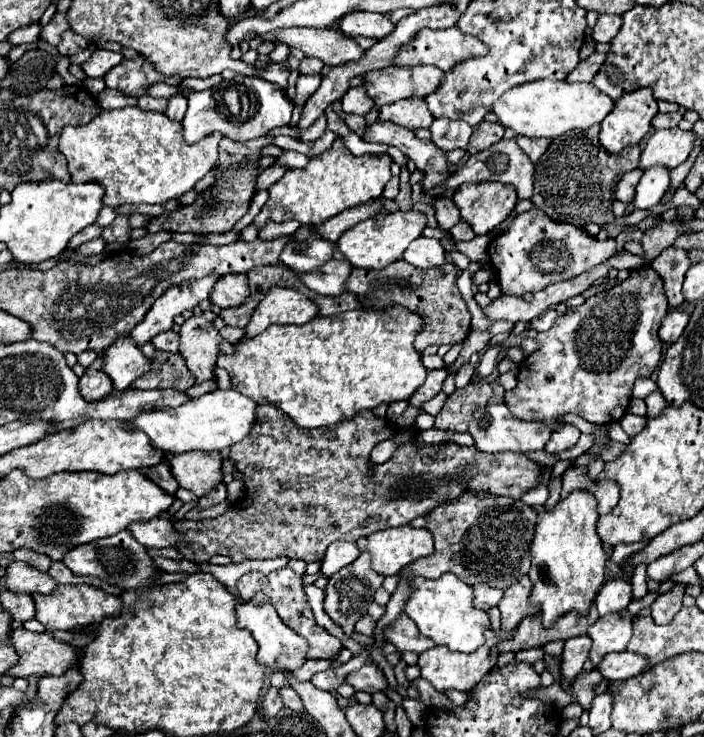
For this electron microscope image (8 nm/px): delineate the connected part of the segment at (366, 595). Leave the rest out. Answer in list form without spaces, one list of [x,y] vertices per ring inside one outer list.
[[[362,552],[352,564],[344,566],[340,572],[328,578],[328,586],[324,590],[324,610],[344,630],[346,636],[350,636],[350,632],[354,630],[354,624],[366,614],[368,606],[374,600],[374,588],[378,590],[382,586],[382,580],[384,578],[370,568],[368,552]]]

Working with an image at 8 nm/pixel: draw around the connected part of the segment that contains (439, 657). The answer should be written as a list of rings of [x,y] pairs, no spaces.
[[[488,630],[486,632],[486,644],[482,648],[478,648],[472,654],[456,654],[450,652],[448,648],[442,646],[434,646],[432,650],[426,650],[418,656],[418,668],[420,668],[420,676],[424,680],[428,680],[436,690],[446,692],[446,690],[470,690],[474,688],[484,674],[488,674],[492,670],[492,666],[496,664],[496,658],[490,656],[490,648],[498,642],[498,636]]]

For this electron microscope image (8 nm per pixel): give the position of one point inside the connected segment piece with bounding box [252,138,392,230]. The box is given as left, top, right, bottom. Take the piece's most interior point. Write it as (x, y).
(336, 180)

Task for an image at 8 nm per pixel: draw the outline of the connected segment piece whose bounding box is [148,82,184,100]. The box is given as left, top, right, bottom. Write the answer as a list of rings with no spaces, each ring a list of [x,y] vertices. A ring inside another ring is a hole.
[[[152,84],[150,88],[148,88],[148,94],[150,96],[156,96],[156,98],[172,98],[172,96],[176,96],[176,94],[184,94],[184,92],[180,92],[176,86],[168,86],[168,84]]]

